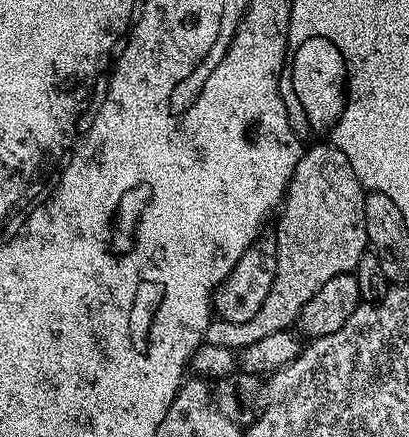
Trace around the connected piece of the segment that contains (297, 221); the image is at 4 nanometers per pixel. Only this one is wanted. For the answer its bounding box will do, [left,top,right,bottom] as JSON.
[204,143,369,351]

